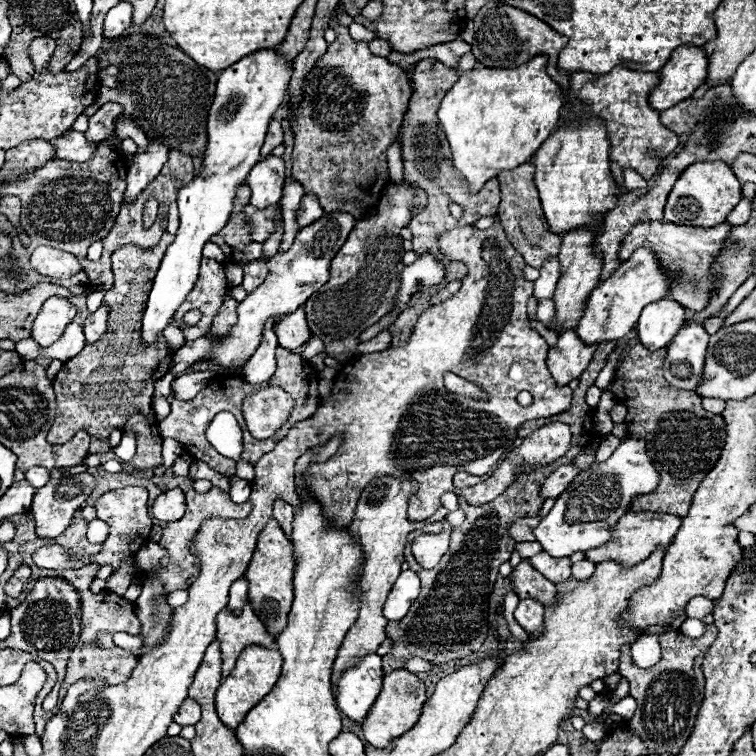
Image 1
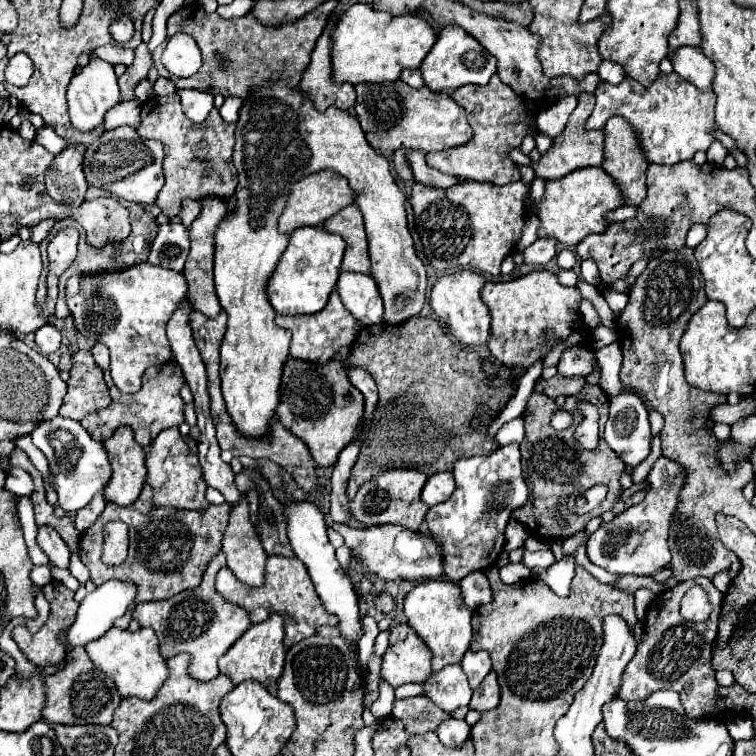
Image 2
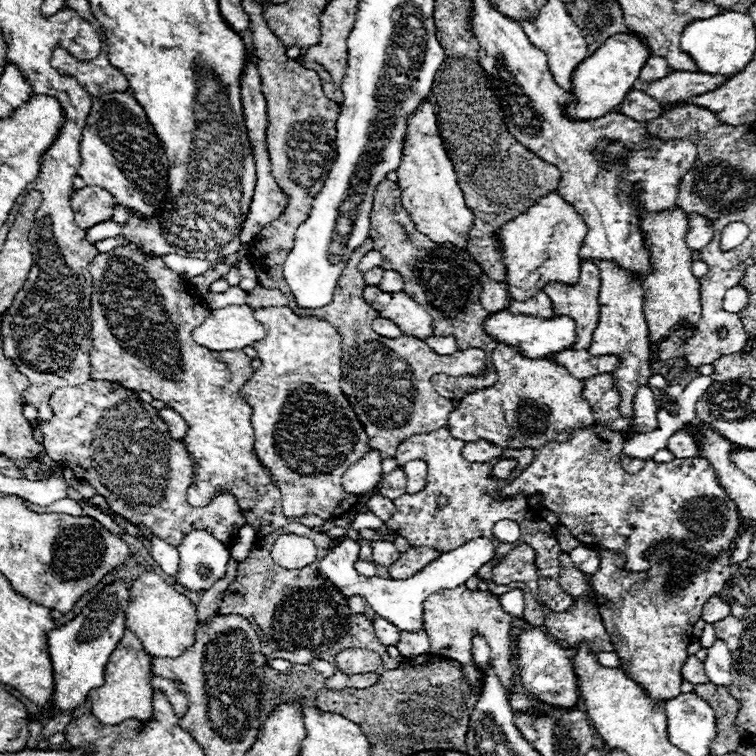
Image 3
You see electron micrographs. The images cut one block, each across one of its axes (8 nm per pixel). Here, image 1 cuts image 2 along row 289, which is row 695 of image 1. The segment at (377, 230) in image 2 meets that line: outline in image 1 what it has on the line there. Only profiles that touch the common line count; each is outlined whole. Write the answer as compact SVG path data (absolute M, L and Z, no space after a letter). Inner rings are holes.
M248 646L242 650L236 668L228 678L222 680L222 684L216 690L216 710L220 720L236 730L238 724L244 720L244 716L274 688L274 684L280 678L280 668L282 668L282 656L278 650L268 650L262 646ZM404 668L386 674L378 700L372 704L368 716L362 722L364 738L376 748L384 748L390 740L402 736L418 722L424 704L426 704L426 686L424 686L424 682L420 682L418 676L414 676L412 672L408 672Z

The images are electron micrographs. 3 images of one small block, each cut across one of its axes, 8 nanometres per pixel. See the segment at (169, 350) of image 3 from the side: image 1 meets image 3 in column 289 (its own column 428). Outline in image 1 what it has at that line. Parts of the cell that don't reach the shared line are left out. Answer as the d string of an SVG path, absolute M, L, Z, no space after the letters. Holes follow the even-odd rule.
M382 476L382 478L376 478L372 480L360 494L358 498L358 506L356 506L356 512L354 512L354 518L352 518L352 526L350 530L356 532L360 536L360 544L362 544L362 550L366 552L366 564L364 564L364 570L362 570L362 576L360 576L360 616L356 620L356 624L348 630L344 642L342 642L342 648L338 650L338 658L334 662L334 670L332 670L332 684L336 686L338 678L340 678L340 672L354 666L356 664L356 658L368 654L368 652L376 652L376 648L386 640L384 636L384 630L386 630L386 624L388 620L384 620L382 616L382 606L384 606L384 600L388 596L388 592L392 590L392 584L396 582L396 578L400 576L402 572L402 564L404 564L404 544L406 544L406 536L414 530L420 530L424 528L426 524L432 524L434 522L440 522L443 525L446 524L446 514L448 510L446 508L440 508L436 510L436 514L432 514L430 518L426 520L420 520L420 522L412 522L408 520L408 498L412 494L416 494L418 490L418 484L412 476L402 476L402 478L392 478L392 476Z

